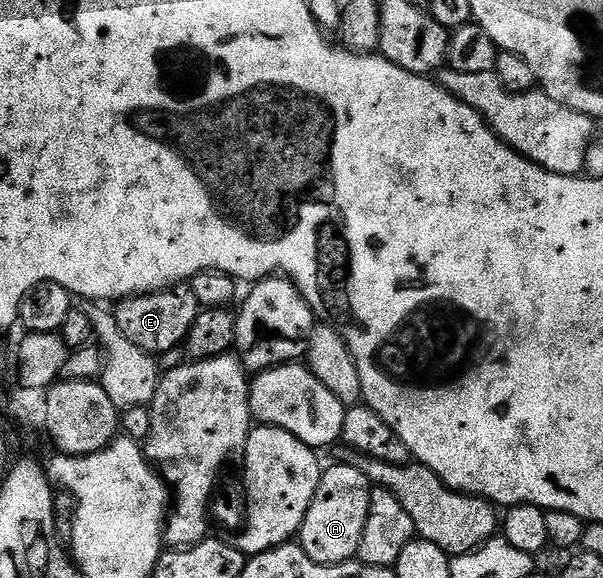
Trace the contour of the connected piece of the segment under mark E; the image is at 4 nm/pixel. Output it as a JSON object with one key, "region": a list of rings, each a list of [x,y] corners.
{"region":[[[189,284],[171,286],[167,290],[158,290],[152,294],[138,294],[132,298],[124,298],[114,307],[117,328],[121,328],[121,336],[129,340],[141,352],[152,356],[167,354],[186,343],[189,328],[193,328],[193,320],[197,320],[201,307],[197,300],[197,292]]]}

